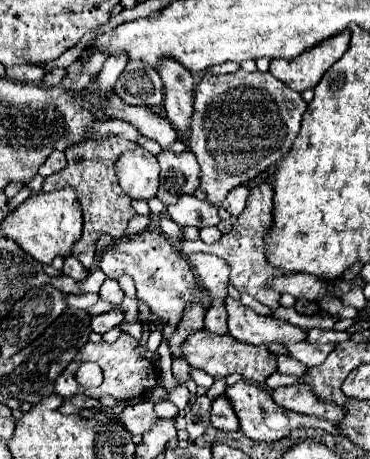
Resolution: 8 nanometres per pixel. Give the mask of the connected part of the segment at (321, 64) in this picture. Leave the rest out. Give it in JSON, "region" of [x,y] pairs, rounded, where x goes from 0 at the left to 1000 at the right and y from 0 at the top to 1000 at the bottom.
{"region":[[[927,65],[922,74],[857,96],[792,131],[743,126],[727,139],[727,157],[808,205],[846,196],[873,161],[932,118],[943,105],[943,83],[943,65]]]}

